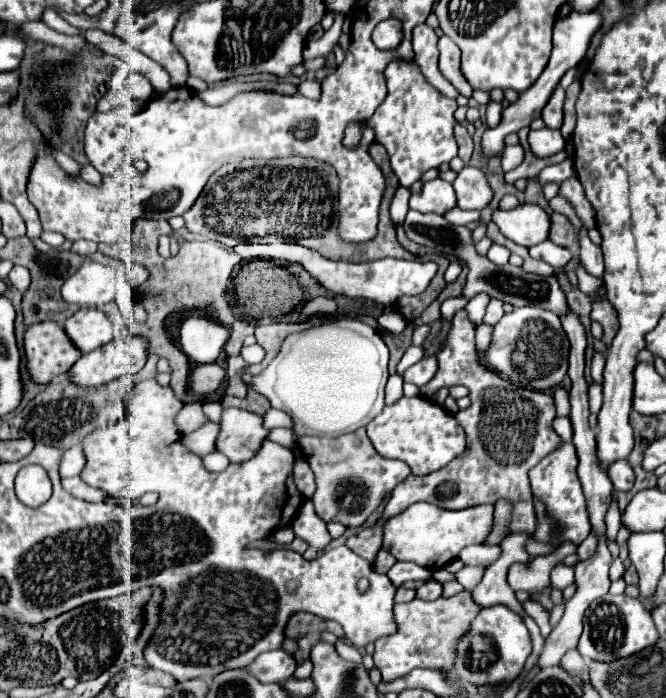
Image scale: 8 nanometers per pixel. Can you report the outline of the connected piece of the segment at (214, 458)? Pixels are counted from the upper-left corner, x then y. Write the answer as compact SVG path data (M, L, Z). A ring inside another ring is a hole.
M212 452L212 454L204 456L204 458L202 458L202 462L204 462L204 466L206 466L210 472L224 470L224 468L230 464L230 462L220 454L220 452Z

